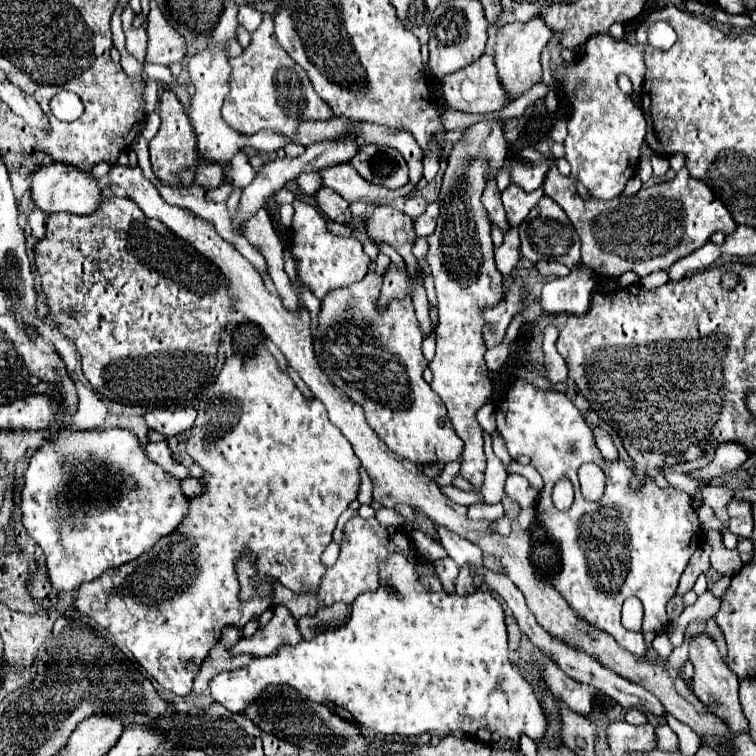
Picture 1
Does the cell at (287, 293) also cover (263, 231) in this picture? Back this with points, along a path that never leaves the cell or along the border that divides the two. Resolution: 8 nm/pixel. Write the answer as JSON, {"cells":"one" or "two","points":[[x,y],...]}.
{"cells":"one","points":[[285,291]]}

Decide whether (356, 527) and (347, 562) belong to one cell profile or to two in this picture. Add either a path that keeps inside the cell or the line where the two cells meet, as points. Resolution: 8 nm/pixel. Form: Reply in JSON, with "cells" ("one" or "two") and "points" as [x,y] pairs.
{"cells":"one","points":[[359,548]]}

